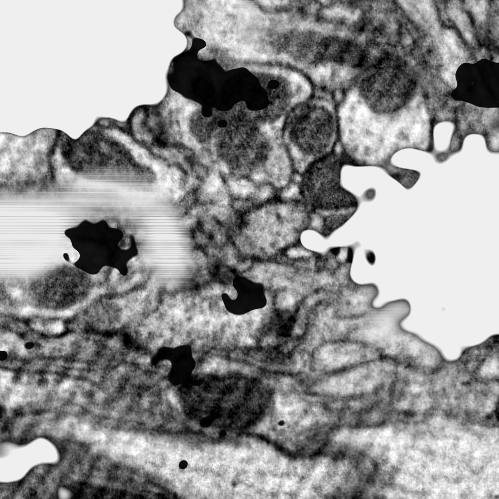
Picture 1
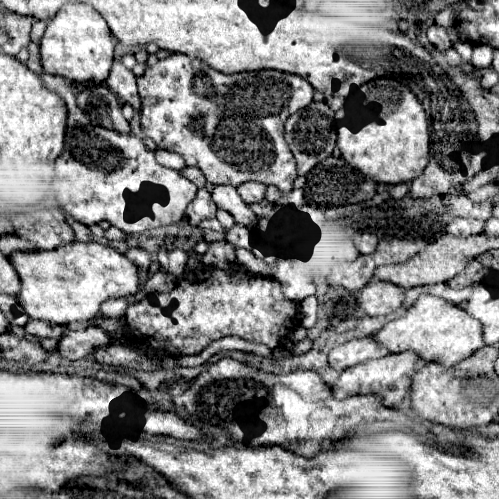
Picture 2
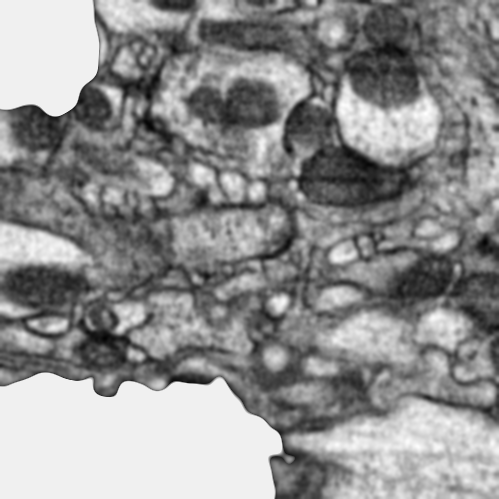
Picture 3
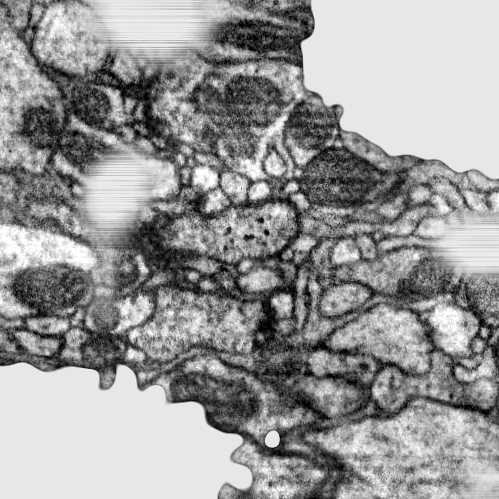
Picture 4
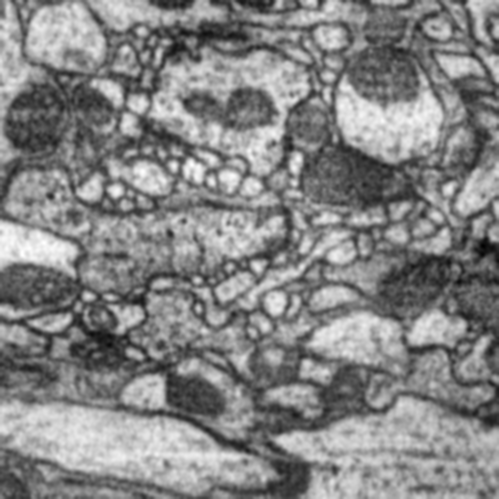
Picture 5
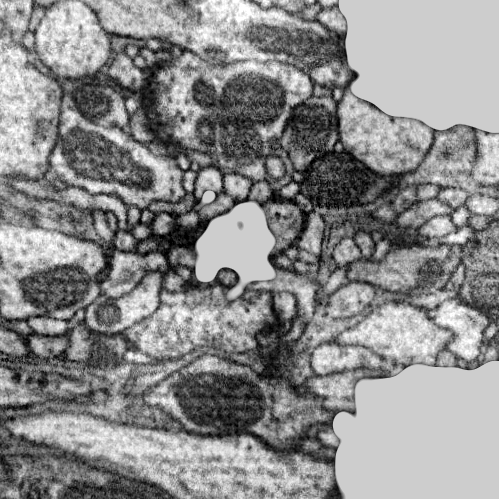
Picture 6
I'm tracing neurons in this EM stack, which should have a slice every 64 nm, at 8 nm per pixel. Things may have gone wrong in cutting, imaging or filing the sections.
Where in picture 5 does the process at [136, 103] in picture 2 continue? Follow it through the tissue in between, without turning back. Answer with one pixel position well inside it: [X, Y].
[126, 64]

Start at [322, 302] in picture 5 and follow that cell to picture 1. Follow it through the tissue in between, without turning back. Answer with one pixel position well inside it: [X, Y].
[356, 302]

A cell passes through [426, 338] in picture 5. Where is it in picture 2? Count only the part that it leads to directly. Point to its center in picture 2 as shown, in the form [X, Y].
[496, 310]

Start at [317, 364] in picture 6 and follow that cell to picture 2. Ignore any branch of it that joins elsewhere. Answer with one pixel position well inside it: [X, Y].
[360, 350]

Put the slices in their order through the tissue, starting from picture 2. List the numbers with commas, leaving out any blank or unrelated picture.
2, 1, 6, 4, 3, 5

